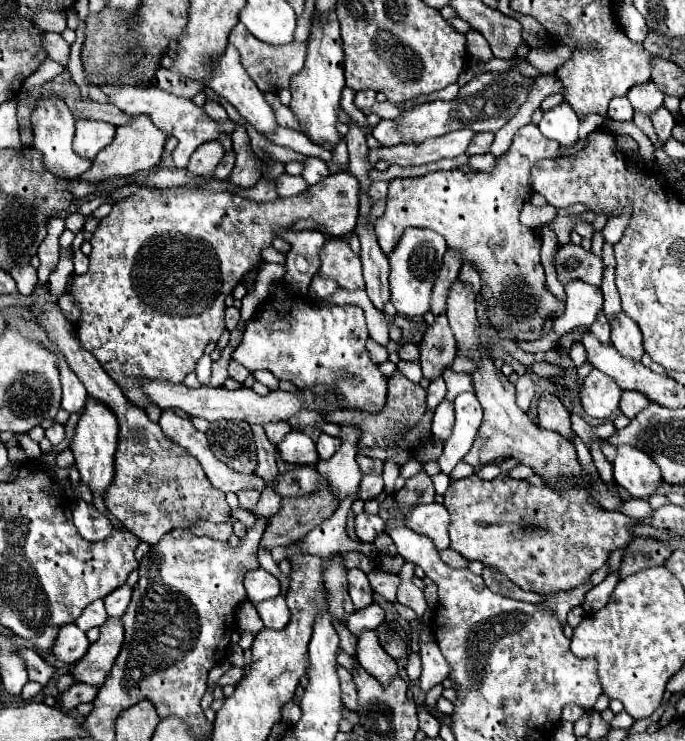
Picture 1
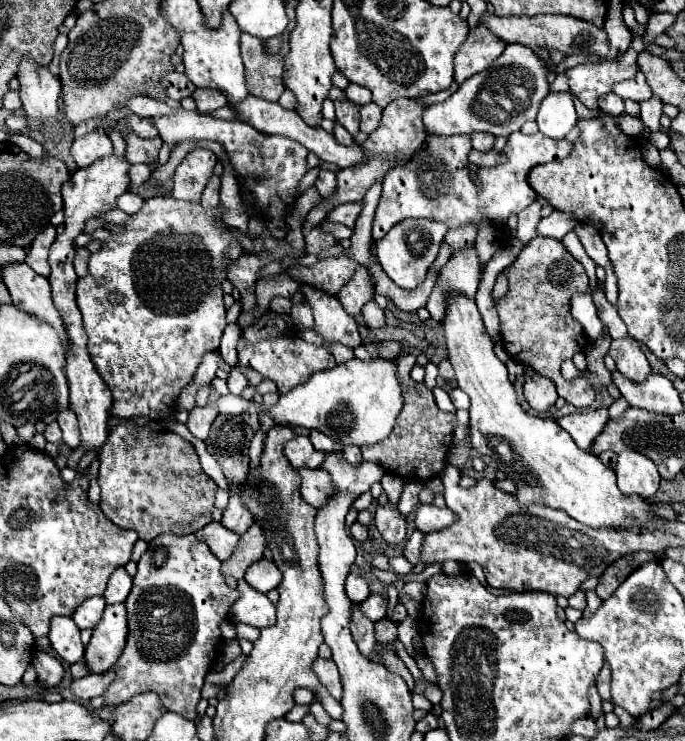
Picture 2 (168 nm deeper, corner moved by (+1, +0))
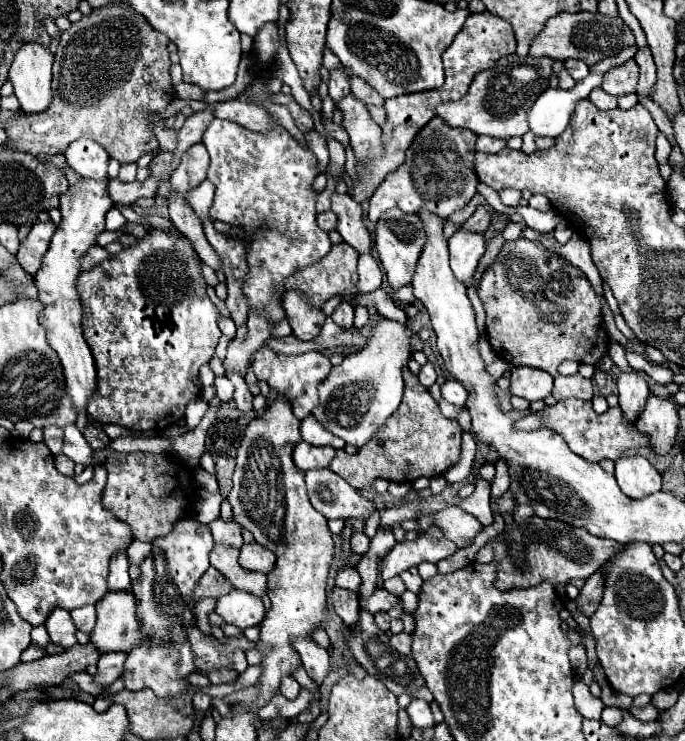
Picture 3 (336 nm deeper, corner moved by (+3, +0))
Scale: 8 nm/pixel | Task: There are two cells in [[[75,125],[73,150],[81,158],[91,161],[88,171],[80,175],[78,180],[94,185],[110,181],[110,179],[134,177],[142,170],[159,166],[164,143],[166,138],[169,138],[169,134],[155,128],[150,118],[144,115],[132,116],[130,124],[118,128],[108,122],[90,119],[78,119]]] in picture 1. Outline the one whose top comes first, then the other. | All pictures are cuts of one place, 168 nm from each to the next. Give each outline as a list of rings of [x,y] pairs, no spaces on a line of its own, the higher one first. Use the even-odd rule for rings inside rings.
[[[132,116],[130,124],[116,128],[114,141],[98,152],[98,155],[92,159],[88,171],[80,175],[78,180],[99,185],[99,183],[110,181],[110,179],[134,177],[135,174],[142,172],[142,170],[150,170],[151,168],[159,166],[166,138],[169,138],[169,134],[155,128],[148,116]]]
[[[78,119],[75,125],[73,150],[83,159],[92,161],[98,152],[114,141],[116,128],[108,122]]]

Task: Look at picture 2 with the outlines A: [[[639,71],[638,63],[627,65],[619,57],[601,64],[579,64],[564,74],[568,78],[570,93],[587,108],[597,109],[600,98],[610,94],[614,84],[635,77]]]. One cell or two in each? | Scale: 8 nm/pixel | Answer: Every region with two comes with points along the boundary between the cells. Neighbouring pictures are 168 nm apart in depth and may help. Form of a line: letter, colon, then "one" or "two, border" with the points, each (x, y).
A: one

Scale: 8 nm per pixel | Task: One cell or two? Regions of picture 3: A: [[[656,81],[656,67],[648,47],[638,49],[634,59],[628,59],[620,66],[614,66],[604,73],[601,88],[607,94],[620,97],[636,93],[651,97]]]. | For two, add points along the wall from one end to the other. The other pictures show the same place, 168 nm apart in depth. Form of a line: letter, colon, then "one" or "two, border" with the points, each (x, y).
A: two, border (634, 59), (638, 68), (636, 92)

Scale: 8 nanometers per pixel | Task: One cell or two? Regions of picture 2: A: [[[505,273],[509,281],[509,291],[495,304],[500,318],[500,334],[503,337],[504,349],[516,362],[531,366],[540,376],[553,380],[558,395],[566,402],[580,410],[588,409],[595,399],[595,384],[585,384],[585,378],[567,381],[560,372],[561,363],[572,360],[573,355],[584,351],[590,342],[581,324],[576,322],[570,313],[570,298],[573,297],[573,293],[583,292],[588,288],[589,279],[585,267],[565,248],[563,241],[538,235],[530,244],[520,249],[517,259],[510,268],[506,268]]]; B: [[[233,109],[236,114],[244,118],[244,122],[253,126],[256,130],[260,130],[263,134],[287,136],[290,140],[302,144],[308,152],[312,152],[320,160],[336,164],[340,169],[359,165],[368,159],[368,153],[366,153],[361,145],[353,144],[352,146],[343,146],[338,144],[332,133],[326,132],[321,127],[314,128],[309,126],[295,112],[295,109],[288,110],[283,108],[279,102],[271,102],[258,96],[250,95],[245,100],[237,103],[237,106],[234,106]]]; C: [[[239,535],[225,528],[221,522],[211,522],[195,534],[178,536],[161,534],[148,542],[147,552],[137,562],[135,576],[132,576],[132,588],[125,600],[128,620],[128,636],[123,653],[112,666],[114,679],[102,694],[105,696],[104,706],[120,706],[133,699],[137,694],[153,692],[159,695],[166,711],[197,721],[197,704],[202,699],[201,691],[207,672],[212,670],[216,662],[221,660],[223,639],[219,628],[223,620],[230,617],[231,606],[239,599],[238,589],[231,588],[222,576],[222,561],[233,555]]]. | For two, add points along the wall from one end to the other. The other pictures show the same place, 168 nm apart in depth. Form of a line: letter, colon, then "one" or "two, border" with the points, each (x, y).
A: one
B: one
C: two, border (195, 534), (200, 541), (222, 560)

